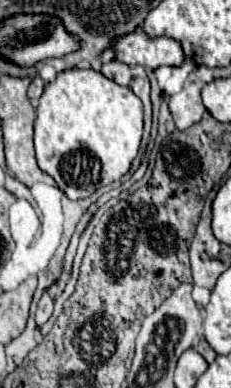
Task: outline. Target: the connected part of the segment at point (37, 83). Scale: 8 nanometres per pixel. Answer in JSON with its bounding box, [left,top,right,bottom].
[29,75,45,107]

